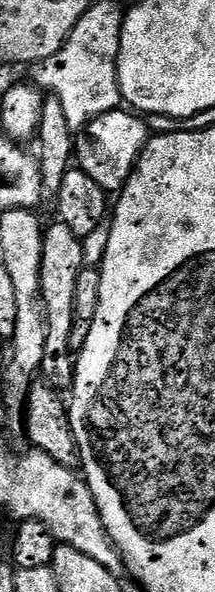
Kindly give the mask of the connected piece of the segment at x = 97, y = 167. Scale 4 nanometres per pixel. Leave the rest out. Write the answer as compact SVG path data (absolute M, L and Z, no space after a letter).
M116 110L103 113L93 118L83 130L75 136L74 163L101 186L108 194L118 194L123 191L127 179L133 174L139 155L147 145L149 133L146 119L131 110Z

